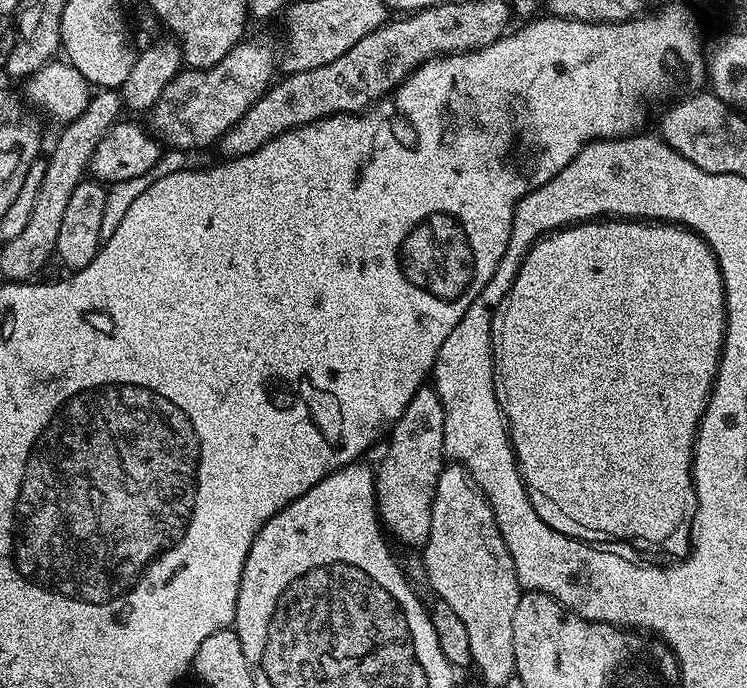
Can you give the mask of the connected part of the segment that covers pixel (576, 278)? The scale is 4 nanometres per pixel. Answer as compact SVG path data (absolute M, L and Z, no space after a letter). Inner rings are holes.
M577 222L565 226L551 234L545 235L529 248L524 260L520 263L518 274L512 283L512 289L504 302L496 307L494 322L492 323L492 381L496 397L500 403L500 411L504 413L508 425L508 436L512 440L512 448L516 452L516 462L520 466L520 477L525 485L537 497L549 500L568 520L573 520L580 528L588 532L601 532L604 536L613 536L616 540L641 540L644 544L653 544L661 548L668 558L683 558L690 551L690 541L694 531L694 521L698 515L696 502L696 486L692 479L692 457L696 447L696 430L700 426L700 419L708 405L708 380L712 380L712 368L716 368L716 351L720 348L720 295L722 285L718 278L717 264L712 264L712 257L704 252L704 245L699 240L692 240L692 236L684 236L684 232L672 232L672 228L636 228L636 224L591 224L591 222Z

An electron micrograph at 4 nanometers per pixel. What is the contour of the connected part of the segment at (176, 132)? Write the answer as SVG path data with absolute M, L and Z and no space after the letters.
M245 38L232 47L230 54L226 54L222 62L206 69L181 70L162 90L160 97L150 109L151 131L156 139L163 142L168 148L178 148L185 154L191 153L191 148L204 148L207 144L215 145L229 128L234 127L244 117L246 110L250 110L250 106L254 106L254 102L268 91L274 80L272 71L275 68L278 68L278 56L277 53L276 56L272 53L271 46L264 40Z

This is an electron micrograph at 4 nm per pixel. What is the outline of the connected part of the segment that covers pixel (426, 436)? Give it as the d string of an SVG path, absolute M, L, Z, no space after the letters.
M425 386L420 388L414 394L414 398L410 398L410 406L406 406L406 410L402 410L402 418L398 418L392 425L388 438L388 449L385 450L384 457L380 460L380 468L378 464L375 469L378 519L393 541L395 541L394 539L401 540L402 543L409 544L412 550L420 550L423 549L430 534L430 518L434 506L436 483L440 477L440 471L446 466L444 411L435 387Z

